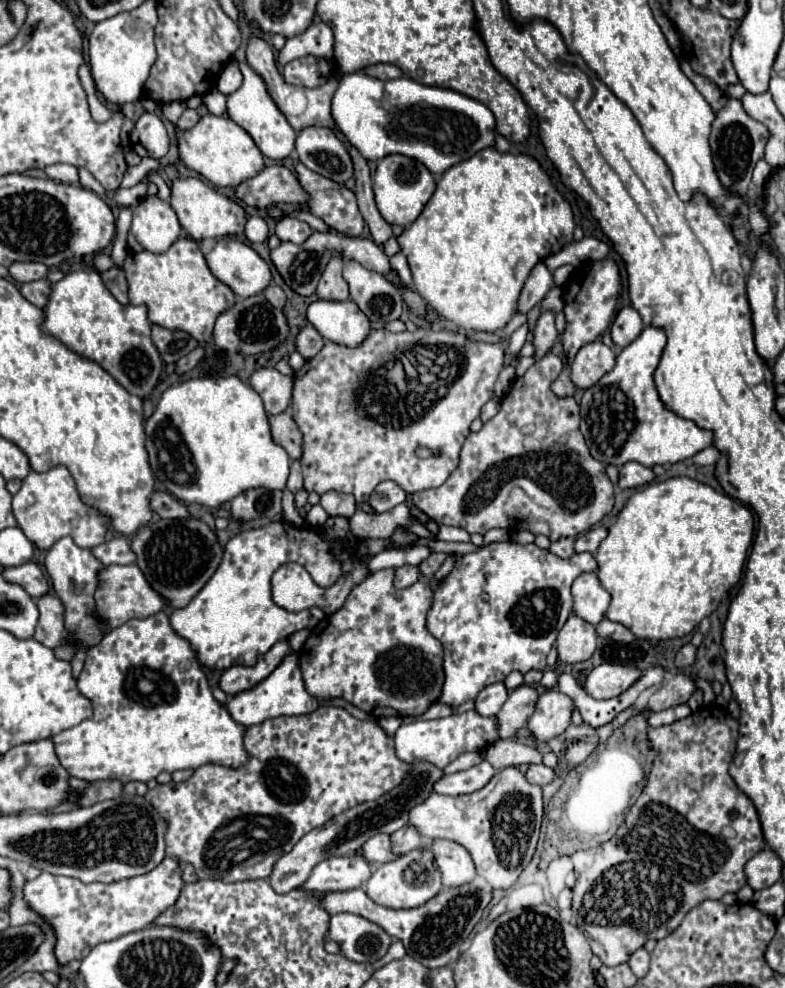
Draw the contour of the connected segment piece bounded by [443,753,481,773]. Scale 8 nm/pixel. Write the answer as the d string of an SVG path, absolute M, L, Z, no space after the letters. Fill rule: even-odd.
M463 753L461 757L457 757L453 763L449 763L443 773L455 773L455 771L461 771L461 769L469 769L471 765L477 765L481 761L479 753Z

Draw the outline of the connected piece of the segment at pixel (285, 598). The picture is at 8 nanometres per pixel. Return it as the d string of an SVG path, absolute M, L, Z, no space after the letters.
M349 559L349 561L343 563L343 575L339 577L339 581L335 585L327 587L327 589L321 589L321 587L314 583L303 566L297 563L285 563L273 575L273 599L275 599L277 605L281 605L283 609L287 609L289 612L299 612L311 607L319 607L319 609L325 611L325 615L331 615L337 609L341 609L341 605L347 599L349 591L357 583L361 583L367 575L369 575L369 571L367 571L367 559L361 561L361 563L355 563L353 559Z

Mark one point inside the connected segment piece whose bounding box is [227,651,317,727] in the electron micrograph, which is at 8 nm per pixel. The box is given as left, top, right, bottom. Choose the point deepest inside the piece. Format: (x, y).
(282, 693)

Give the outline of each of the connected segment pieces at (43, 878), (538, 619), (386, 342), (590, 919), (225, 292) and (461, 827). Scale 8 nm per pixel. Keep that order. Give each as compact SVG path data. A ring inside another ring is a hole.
M165 857L153 871L111 885L85 885L73 877L57 877L43 871L37 879L27 881L25 899L29 907L33 907L53 925L57 933L55 955L59 963L65 965L71 959L83 959L89 949L103 941L111 941L125 933L149 927L159 913L177 901L181 887L183 879L179 861Z
M507 541L507 543L491 543L491 545L485 545L481 547L479 551L475 553L467 553L467 555L461 555L453 567L453 571L449 573L449 577L445 579L445 583L435 589L435 599L433 599L433 605L429 609L429 615L427 615L427 627L431 631L433 637L437 637L441 643L443 643L443 651L445 651L445 657L443 657L443 669L445 669L445 683L443 683L443 693L439 697L441 703L447 703L451 707L459 707L461 703L469 701L469 699L475 699L477 693L481 689L485 689L487 685L493 685L497 681L505 681L505 677L511 673L511 671L521 671L521 673L527 673L531 669L545 669L547 663L547 653L549 649L553 647L555 639L557 639L557 633L559 629L563 627L563 623L567 621L567 617L571 615L573 611L573 599L571 599L571 583L581 575L581 573L589 573L589 571L595 571L597 569L597 561L593 557L593 553L575 553L573 557L569 559L561 559L557 555L553 555L551 551L547 549L539 549L535 543L529 543L529 545L521 545L521 543L513 543L513 541ZM481 593L487 593L489 599L483 601L481 599Z
M419 327L415 333L389 333L379 329L371 331L357 347L327 341L313 359L295 371L291 409L293 421L303 435L301 467L307 491L319 495L325 491L351 493L357 503L363 503L381 481L391 479L411 495L443 485L453 473L459 463L461 445L469 435L471 421L479 417L481 407L493 397L493 385L503 369L509 341L503 337L499 343L483 343L473 341L459 331L431 329L437 327ZM419 447L435 449L439 455L421 459L417 457Z
M719 705L701 707L673 725L649 729L647 741L657 751L657 757L643 793L629 809L613 839L573 855L577 877L573 887L573 923L585 933L603 965L625 963L647 939L659 941L673 933L693 907L707 899L721 899L725 893L737 893L747 883L743 867L765 847L765 841L751 799L737 789L729 775L737 737L737 719ZM725 827L731 827L735 835L727 837Z
M191 237L177 239L159 255L149 251L127 255L123 271L127 277L129 301L133 305L147 305L149 323L181 329L199 343L205 343L213 335L217 315L235 303L235 293L209 271L199 245Z
M505 767L493 775L493 779L479 791L469 795L429 795L421 805L415 805L409 811L409 825L421 833L423 839L449 839L459 845L463 845L475 863L477 873L493 887L493 889L507 889L511 887L521 871L527 867L535 853L537 837L539 837L539 825L543 815L543 801L541 801L541 787L533 785L525 779L525 775L517 767Z

